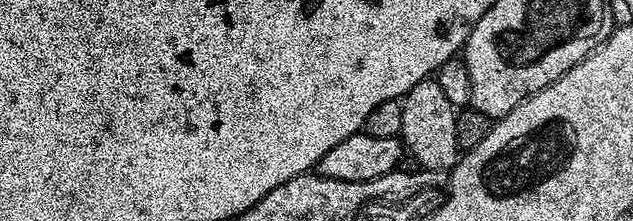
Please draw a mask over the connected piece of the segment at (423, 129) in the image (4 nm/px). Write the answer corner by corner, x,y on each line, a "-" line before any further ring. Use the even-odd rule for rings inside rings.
425,80
414,84
410,92
402,99
402,128
400,138
404,149
414,159
418,160
421,170
451,171
456,165
462,149
459,146
456,131
457,107
446,100
446,92
435,80

